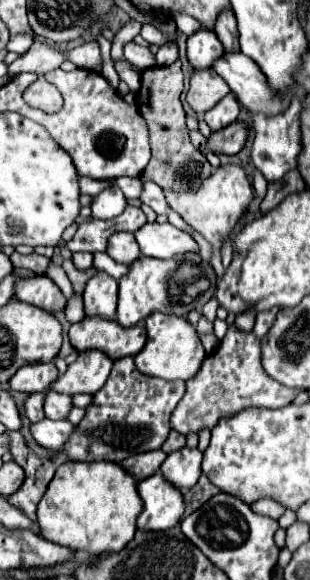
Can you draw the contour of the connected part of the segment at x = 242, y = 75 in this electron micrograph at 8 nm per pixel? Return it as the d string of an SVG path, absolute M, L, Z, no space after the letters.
M224 53L214 61L212 69L228 83L238 101L252 113L280 113L290 103L290 97L278 97L270 91L256 63L244 53Z

